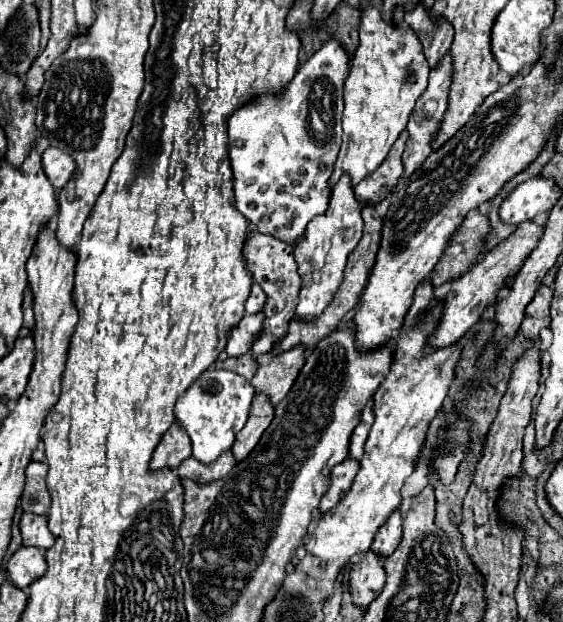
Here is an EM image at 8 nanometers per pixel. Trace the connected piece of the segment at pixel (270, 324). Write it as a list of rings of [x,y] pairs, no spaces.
[[[252,231],[246,237],[246,243],[242,247],[242,255],[246,261],[248,273],[264,289],[264,293],[268,297],[266,307],[264,307],[264,315],[266,315],[264,331],[252,347],[254,357],[258,357],[258,355],[270,351],[274,341],[278,341],[286,335],[288,323],[294,317],[294,307],[298,305],[300,275],[298,275],[298,263],[294,259],[294,247],[290,247],[288,243],[282,243],[280,239],[274,239],[274,235],[262,235],[260,231]]]

